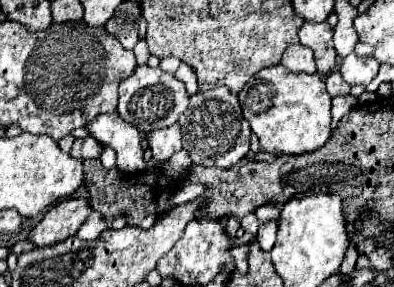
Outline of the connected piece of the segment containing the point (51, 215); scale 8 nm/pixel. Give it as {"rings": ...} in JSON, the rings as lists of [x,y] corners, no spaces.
{"rings":[[[71,198],[59,202],[33,228],[29,240],[35,246],[47,246],[65,240],[69,236],[75,236],[79,226],[89,218],[89,214],[91,214],[89,198]]]}

